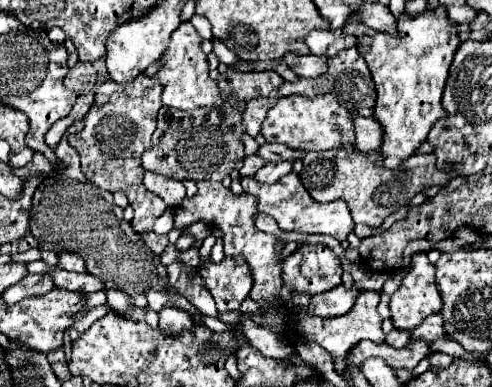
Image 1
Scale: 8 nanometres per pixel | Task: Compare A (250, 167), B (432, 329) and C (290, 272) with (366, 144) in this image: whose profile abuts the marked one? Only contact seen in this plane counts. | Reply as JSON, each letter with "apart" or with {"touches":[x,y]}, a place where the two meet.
{"A":"apart","B":"apart","C":"apart"}

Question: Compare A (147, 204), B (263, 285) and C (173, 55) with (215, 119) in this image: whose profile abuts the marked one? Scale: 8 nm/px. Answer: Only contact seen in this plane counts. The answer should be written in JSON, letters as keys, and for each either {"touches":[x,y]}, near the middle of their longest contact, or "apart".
{"A":{"touches":[151,140]},"B":{"touches":[209,179]},"C":{"touches":[195,108]}}

